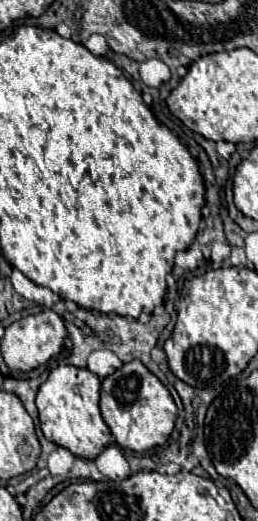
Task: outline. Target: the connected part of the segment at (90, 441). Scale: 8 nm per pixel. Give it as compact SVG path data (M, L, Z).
M57 366L41 384L35 400L43 436L85 460L95 460L111 444L109 426L103 422L99 412L99 386L101 380L87 368Z

